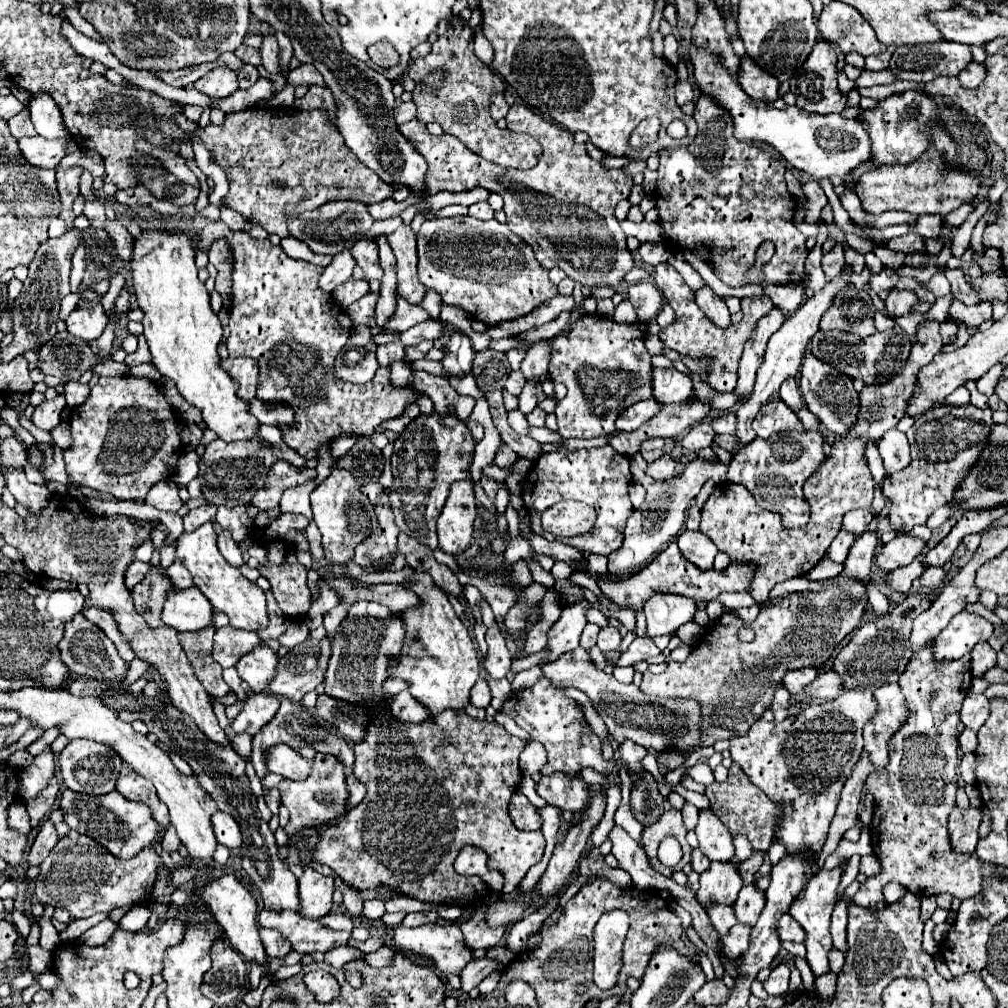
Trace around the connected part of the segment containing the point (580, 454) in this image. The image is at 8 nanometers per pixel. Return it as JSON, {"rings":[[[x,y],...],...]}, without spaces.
{"rings":[[[606,445],[600,449],[578,449],[578,451],[568,451],[566,447],[558,447],[554,451],[542,453],[532,469],[528,471],[524,485],[522,485],[522,499],[526,501],[528,515],[530,515],[530,527],[532,533],[542,535],[546,539],[556,539],[550,533],[544,533],[540,527],[540,513],[554,505],[556,501],[563,499],[573,499],[588,503],[594,507],[598,513],[596,525],[578,537],[564,537],[560,541],[588,553],[598,553],[598,555],[610,555],[612,551],[620,549],[622,537],[624,537],[624,527],[628,517],[632,515],[634,507],[628,497],[628,485],[632,481],[630,473],[630,459],[626,455],[616,453],[614,447]]]}

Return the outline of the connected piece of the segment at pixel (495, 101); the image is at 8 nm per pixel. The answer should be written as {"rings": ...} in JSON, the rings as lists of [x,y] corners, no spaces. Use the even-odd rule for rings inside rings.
{"rings":[[[500,93],[500,95],[494,95],[494,97],[490,99],[490,113],[492,113],[492,117],[494,117],[496,121],[502,119],[502,117],[506,117],[508,109],[510,109],[510,105],[504,101],[502,93]]]}

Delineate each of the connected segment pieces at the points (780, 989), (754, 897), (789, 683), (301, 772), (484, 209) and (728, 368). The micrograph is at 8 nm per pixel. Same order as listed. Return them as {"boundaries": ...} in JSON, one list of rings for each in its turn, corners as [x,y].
{"boundaries":[[[[780,963],[778,967],[772,969],[770,977],[764,981],[764,989],[768,991],[768,995],[786,995],[788,979],[790,979],[790,969],[784,963]]],[[[754,883],[744,885],[738,893],[736,903],[734,903],[738,923],[754,925],[764,909],[764,905],[766,905],[766,893],[762,889],[758,889]]],[[[802,667],[802,669],[796,669],[796,671],[788,671],[782,679],[784,687],[790,691],[790,693],[800,693],[800,689],[804,689],[810,681],[814,681],[814,677],[818,675],[818,669],[812,669],[812,667]]],[[[276,745],[276,749],[270,749],[268,753],[268,771],[280,773],[288,779],[306,779],[312,773],[314,761],[302,757],[296,749],[288,745]]],[[[478,201],[478,203],[474,203],[474,205],[468,207],[468,215],[486,221],[486,219],[494,217],[494,211],[492,211],[492,207],[490,207],[488,201]]],[[[660,263],[656,267],[656,275],[654,275],[654,281],[658,285],[658,289],[662,289],[662,295],[666,297],[668,305],[676,311],[676,321],[674,325],[666,327],[660,331],[660,339],[664,341],[666,347],[670,349],[676,349],[678,353],[682,355],[690,355],[690,357],[714,357],[716,361],[712,363],[710,367],[710,373],[708,373],[708,385],[712,385],[716,391],[722,391],[722,393],[728,393],[734,389],[736,385],[736,371],[738,371],[738,361],[740,361],[740,355],[742,355],[742,349],[744,349],[744,343],[750,339],[750,335],[754,333],[758,321],[762,317],[766,317],[772,309],[774,309],[774,303],[770,297],[744,297],[742,299],[742,321],[738,325],[732,325],[728,329],[718,329],[710,323],[708,317],[704,317],[704,313],[700,311],[700,307],[696,305],[694,301],[694,291],[684,283],[684,279],[680,277],[680,273],[670,265],[670,263]]]]}

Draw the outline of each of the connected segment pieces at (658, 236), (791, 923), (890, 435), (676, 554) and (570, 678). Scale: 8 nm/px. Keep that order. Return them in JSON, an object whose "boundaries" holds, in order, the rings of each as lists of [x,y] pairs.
{"boundaries":[[[[624,219],[624,221],[620,221],[620,227],[622,227],[622,231],[626,235],[632,235],[640,243],[646,241],[666,241],[664,229],[657,222],[646,223],[646,221],[642,221],[640,223],[634,223],[628,221],[628,219]]],[[[786,913],[782,917],[782,921],[778,921],[778,933],[780,933],[782,941],[796,941],[796,943],[806,941],[806,931],[790,917],[790,913]]],[[[890,429],[882,435],[878,441],[880,455],[884,459],[886,475],[892,475],[900,469],[904,469],[910,463],[910,443],[906,439],[906,433],[898,429]]],[[[670,543],[666,551],[662,551],[650,565],[646,565],[646,569],[642,569],[634,577],[630,577],[626,581],[602,579],[602,581],[598,581],[598,585],[610,601],[614,601],[622,607],[630,607],[634,611],[640,611],[642,605],[650,599],[650,595],[654,595],[658,591],[676,593],[676,595],[684,595],[690,599],[698,599],[698,601],[712,601],[724,591],[748,591],[748,587],[754,579],[754,573],[756,573],[756,565],[750,561],[732,561],[722,571],[716,571],[714,567],[702,571],[696,565],[692,565],[690,561],[686,561],[686,557],[680,553],[676,543]]],[[[578,647],[574,651],[568,651],[560,655],[556,661],[542,663],[542,673],[554,687],[576,687],[584,691],[598,715],[604,719],[608,733],[614,741],[622,743],[624,739],[632,739],[634,743],[654,751],[654,753],[670,753],[678,751],[684,757],[690,757],[694,751],[702,745],[702,705],[694,699],[684,697],[650,697],[642,693],[636,685],[624,685],[614,679],[614,675],[608,675],[602,671],[590,657],[590,653],[584,647]]]]}

